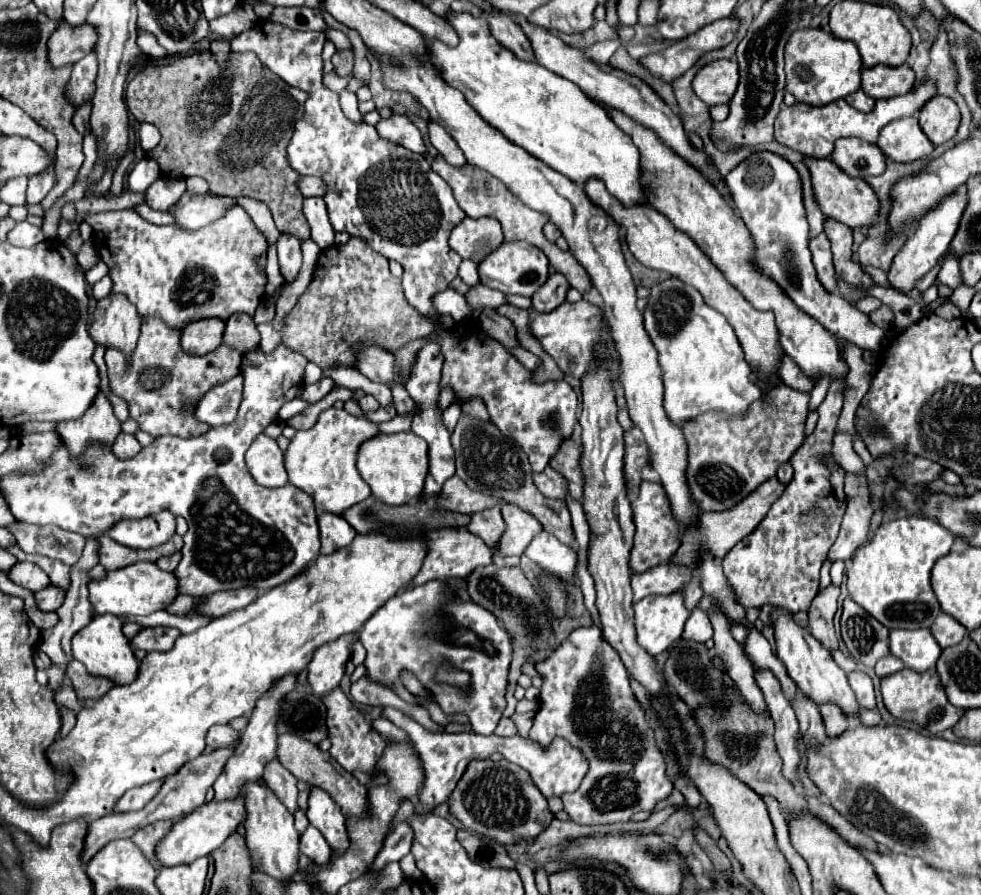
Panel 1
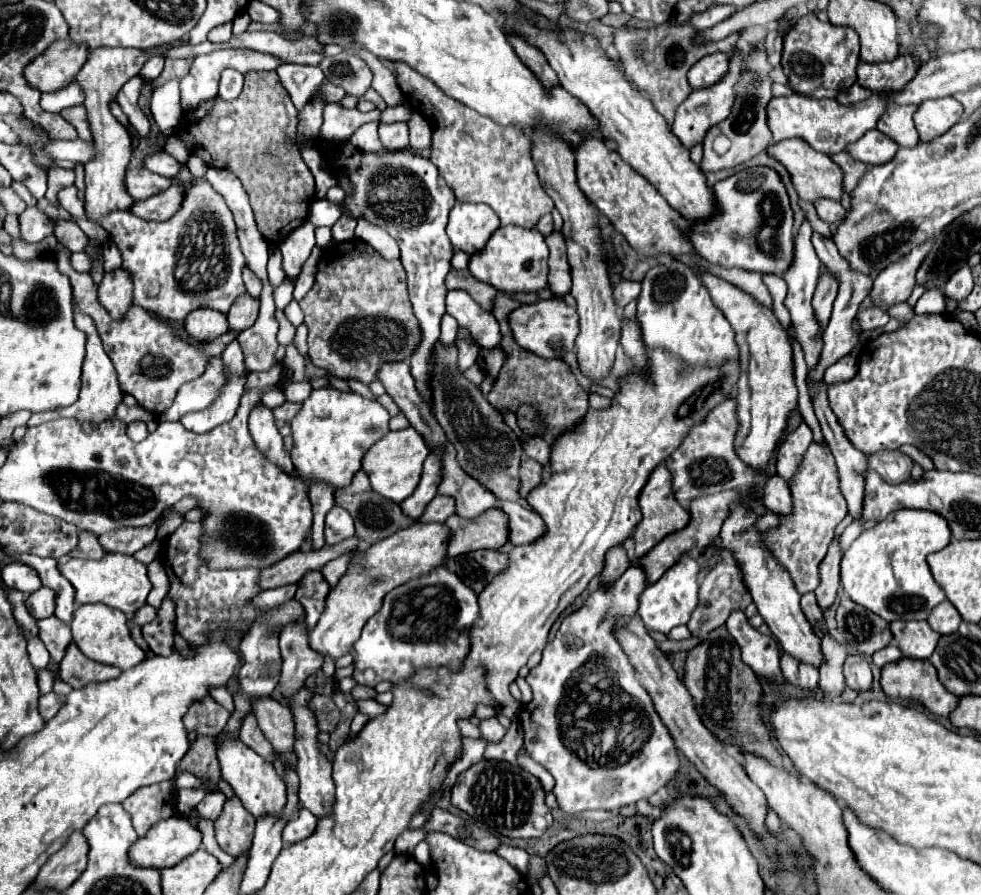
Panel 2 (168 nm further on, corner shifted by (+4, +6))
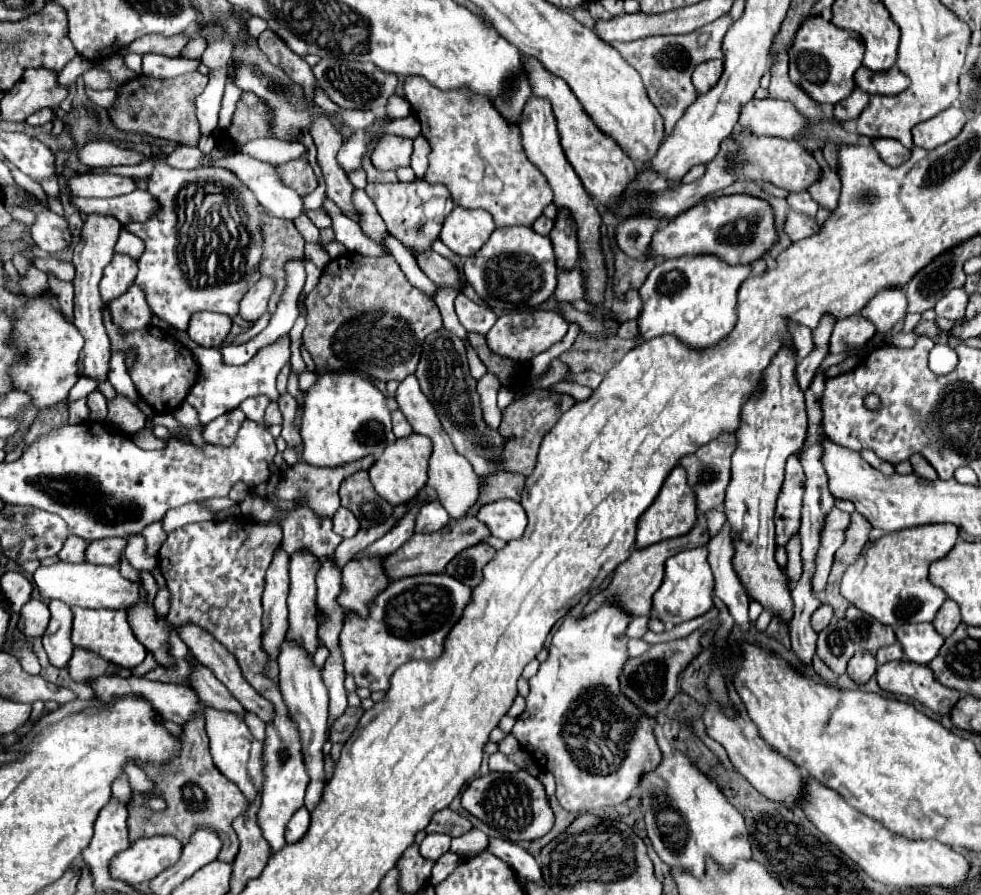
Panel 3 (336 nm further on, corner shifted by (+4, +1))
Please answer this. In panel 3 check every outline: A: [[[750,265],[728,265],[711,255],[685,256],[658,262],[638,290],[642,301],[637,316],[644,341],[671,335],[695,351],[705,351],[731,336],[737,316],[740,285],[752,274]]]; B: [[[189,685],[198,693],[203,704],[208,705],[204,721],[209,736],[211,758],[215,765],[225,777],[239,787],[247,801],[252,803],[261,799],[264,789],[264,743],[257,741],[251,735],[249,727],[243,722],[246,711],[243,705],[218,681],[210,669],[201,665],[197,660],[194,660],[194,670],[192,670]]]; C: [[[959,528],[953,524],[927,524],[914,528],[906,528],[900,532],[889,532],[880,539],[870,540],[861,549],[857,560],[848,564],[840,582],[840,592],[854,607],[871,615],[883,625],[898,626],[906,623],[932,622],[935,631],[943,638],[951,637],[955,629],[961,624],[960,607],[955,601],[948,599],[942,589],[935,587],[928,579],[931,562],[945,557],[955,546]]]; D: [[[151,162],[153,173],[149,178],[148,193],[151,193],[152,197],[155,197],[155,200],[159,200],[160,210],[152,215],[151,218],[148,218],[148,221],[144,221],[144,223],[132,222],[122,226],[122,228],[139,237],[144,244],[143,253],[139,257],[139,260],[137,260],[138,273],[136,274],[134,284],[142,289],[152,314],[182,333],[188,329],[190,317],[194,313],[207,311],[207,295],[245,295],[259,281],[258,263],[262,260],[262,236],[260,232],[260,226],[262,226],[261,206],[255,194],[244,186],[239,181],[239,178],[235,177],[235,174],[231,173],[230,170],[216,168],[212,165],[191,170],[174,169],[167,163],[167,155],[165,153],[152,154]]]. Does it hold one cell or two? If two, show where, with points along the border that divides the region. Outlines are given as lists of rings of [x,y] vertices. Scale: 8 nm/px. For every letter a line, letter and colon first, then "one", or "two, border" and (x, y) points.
A: one
B: two, border (207, 706), (232, 712), (242, 720)
C: two, border (947, 598), (938, 608), (932, 621)
D: one

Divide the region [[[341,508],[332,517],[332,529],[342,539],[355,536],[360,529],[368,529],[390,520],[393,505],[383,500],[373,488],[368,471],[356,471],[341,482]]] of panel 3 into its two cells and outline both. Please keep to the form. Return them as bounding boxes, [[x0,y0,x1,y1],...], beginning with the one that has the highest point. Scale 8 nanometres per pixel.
[[339,471,393,529],[332,506,360,539]]

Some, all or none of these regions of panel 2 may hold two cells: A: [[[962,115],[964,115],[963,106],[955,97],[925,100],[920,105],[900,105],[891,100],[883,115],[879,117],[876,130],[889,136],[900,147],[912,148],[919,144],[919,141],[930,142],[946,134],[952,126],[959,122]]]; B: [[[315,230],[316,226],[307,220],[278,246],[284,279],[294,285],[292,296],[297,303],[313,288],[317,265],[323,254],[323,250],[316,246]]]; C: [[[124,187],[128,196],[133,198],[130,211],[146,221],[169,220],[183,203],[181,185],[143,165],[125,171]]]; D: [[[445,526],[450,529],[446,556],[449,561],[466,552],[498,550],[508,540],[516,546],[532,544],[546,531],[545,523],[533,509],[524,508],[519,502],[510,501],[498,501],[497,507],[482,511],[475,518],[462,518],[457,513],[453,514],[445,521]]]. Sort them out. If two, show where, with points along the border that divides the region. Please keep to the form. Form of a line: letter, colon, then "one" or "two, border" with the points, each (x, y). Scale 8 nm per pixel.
A: two, border (918, 105), (911, 116), (911, 122), (919, 140)
B: two, border (315, 244), (296, 276), (294, 284)
C: two, border (173, 183), (165, 189), (156, 191), (143, 199), (135, 199), (133, 201)
D: two, border (495, 507), (506, 517), (508, 539)

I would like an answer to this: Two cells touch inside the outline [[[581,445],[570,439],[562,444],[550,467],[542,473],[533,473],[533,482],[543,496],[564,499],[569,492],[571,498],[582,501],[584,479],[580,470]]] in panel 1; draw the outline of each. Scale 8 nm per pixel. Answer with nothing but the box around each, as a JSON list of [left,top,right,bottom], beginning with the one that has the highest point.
[[550,439,584,501],[533,467,568,499]]

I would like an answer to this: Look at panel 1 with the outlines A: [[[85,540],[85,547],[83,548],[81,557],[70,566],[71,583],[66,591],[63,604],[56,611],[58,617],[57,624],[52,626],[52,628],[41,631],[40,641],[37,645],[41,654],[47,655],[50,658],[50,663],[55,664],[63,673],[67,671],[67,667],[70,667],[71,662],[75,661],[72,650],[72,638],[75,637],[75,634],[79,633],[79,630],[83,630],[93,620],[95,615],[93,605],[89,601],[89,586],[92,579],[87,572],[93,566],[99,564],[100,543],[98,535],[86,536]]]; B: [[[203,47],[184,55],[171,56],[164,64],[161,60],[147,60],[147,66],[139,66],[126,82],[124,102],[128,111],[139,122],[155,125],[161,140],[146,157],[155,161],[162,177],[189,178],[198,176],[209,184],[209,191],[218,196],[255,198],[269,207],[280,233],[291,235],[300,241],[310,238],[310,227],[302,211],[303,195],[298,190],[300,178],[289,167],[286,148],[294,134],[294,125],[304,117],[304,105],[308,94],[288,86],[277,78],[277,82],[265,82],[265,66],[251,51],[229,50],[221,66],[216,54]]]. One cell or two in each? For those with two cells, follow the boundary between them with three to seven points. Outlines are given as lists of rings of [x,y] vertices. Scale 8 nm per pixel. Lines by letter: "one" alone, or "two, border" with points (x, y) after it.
A: one
B: one

